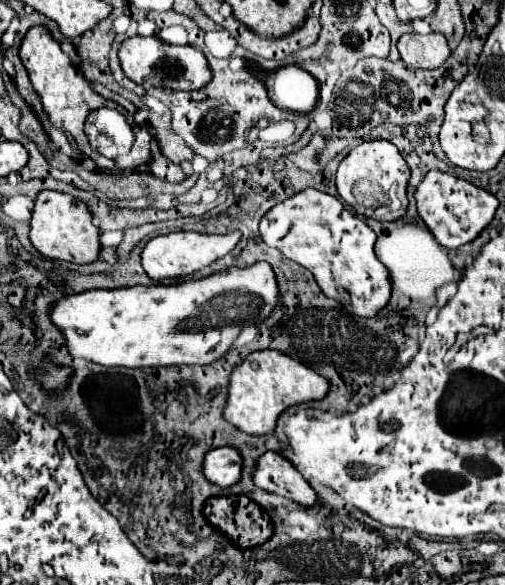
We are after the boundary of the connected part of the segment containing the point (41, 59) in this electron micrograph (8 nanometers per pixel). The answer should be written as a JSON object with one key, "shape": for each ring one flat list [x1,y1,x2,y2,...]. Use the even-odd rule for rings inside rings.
{"shape":[[34,26,34,28,28,30,28,34,24,36,24,40,22,40,22,44,20,44,18,56,20,56,22,64,24,64,26,70,28,70,30,82,32,82,34,90,38,92,38,96,40,96,40,102,42,102,42,106,44,106,44,112,46,112,50,124,52,124,54,128,62,128,64,134,68,134,70,140,76,142,76,146,80,148,82,154,86,154,86,156,90,156,92,160,96,160,96,164,98,164,100,170,106,170,106,168,104,168,104,158,102,158,102,162,100,162,100,160,98,160,100,154,94,154,94,150,88,146,88,140,86,140,86,134,84,134,84,122,86,122,86,118,88,118,88,114,90,114,92,110,98,110,98,108,102,108,102,106,116,108,116,110,120,110,120,112,126,112,126,110,124,110,122,106,118,106,118,104,102,98,100,94,96,94,96,92,92,90,92,86,88,84,88,80,84,78,84,74,78,72,78,70,72,66,70,58,62,52,60,44,50,36,50,32,48,32,44,26]]}

